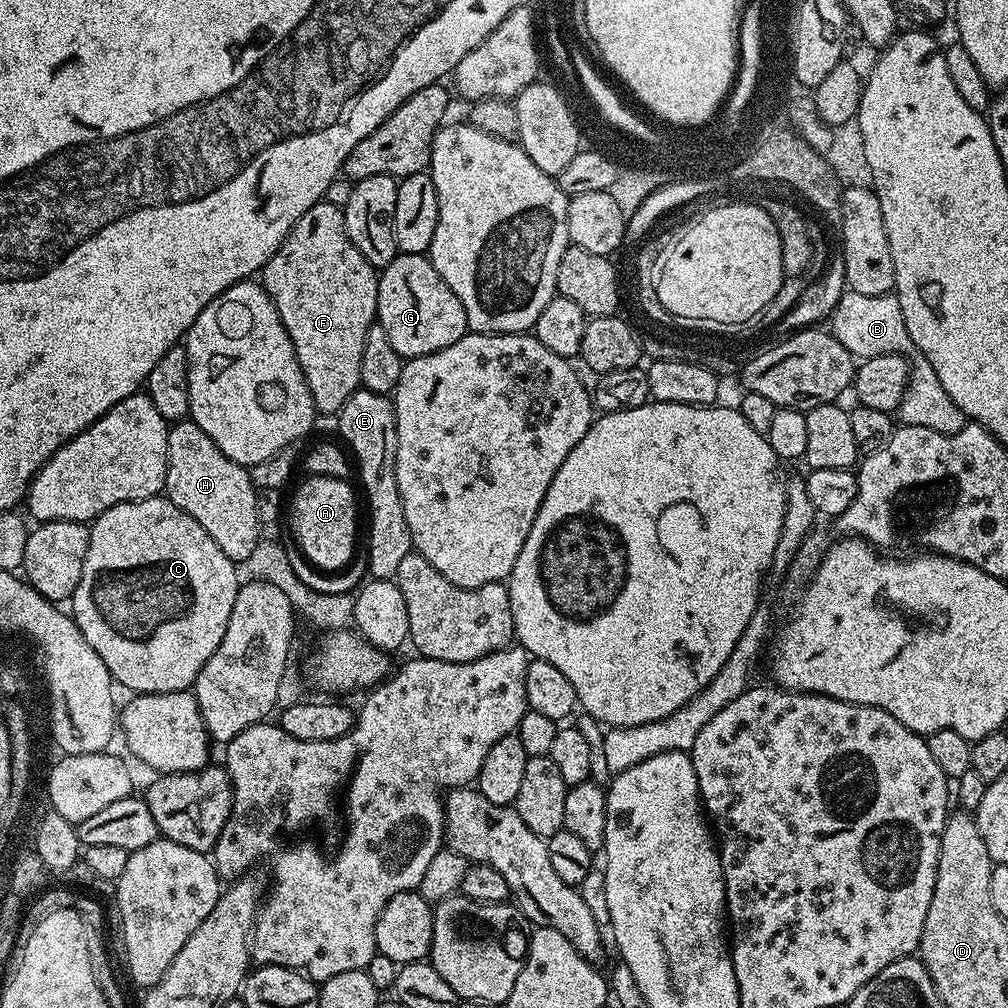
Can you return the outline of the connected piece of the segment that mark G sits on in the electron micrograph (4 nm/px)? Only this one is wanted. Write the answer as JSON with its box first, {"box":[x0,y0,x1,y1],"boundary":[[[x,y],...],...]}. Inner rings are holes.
{"box":[376,252,470,358],"boundary":[[[409,252],[396,255],[379,273],[376,320],[382,326],[382,330],[386,330],[386,338],[390,342],[390,346],[394,346],[394,350],[398,350],[401,358],[425,356],[442,350],[446,346],[454,346],[454,342],[458,342],[458,338],[468,335],[470,331],[466,310],[462,306],[458,294],[454,294],[454,290],[450,290],[450,286],[446,286],[446,282],[438,274],[438,270],[434,270],[431,259],[424,254],[415,256]]]}

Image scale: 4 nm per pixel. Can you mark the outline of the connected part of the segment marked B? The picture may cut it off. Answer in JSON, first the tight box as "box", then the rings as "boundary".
{"box":[830,290,966,434],"boundary":[[[845,290],[831,314],[830,331],[838,342],[842,342],[842,346],[846,346],[846,350],[852,352],[853,357],[867,358],[882,354],[908,357],[908,389],[898,409],[899,419],[901,416],[904,424],[926,426],[942,434],[958,434],[958,430],[964,428],[966,417],[963,410],[954,404],[950,394],[946,394],[942,382],[938,382],[938,374],[934,374],[934,366],[930,366],[930,362],[914,346],[910,330],[906,330],[906,318],[902,318],[902,306],[895,294],[875,296]]]}

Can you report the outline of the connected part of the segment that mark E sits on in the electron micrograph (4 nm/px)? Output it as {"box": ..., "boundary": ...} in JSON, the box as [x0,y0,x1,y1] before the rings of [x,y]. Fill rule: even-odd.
{"box":[338,387,413,580],"boundary":[[[361,387],[340,407],[338,419],[339,439],[354,457],[358,476],[360,472],[360,480],[364,483],[364,496],[368,499],[367,575],[374,580],[390,580],[395,577],[402,558],[413,551],[410,526],[406,526],[396,481],[396,406],[388,396]]]}

